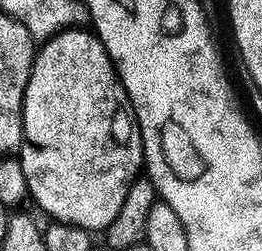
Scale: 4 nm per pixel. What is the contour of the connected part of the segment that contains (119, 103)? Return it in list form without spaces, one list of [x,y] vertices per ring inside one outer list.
[[[91,29],[61,30],[37,49],[30,80],[24,89],[24,141],[18,159],[31,201],[36,201],[49,214],[49,219],[89,232],[107,230],[114,216],[118,216],[130,184],[141,177],[144,145],[128,93],[106,48]]]

